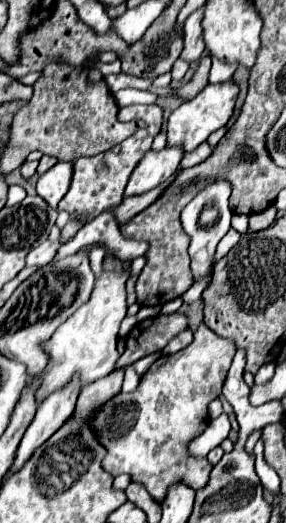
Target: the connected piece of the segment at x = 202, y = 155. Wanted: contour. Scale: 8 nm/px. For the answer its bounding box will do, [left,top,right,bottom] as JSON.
[181,142,213,168]

